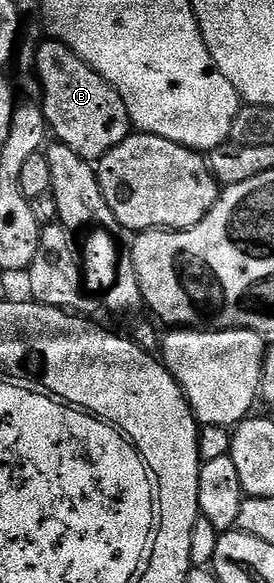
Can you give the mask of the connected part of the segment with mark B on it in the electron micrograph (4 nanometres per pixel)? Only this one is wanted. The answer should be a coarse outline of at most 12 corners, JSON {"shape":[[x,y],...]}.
{"shape":[[66,44],[37,52],[60,143],[102,160],[131,135],[119,94]]}

